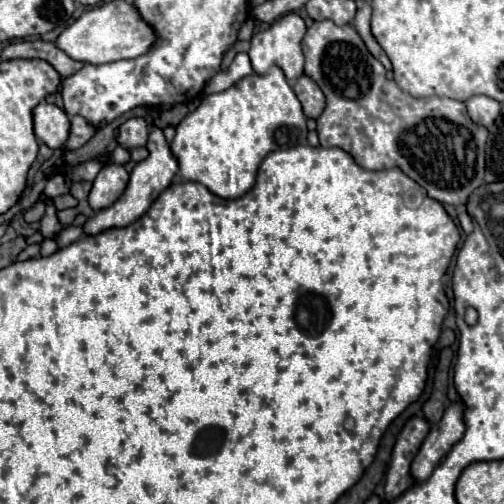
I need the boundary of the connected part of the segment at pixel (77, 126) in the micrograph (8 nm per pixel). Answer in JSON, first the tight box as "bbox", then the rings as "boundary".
{"bbox":[62,116,96,152],"boundary":[[[74,116],[70,120],[70,136],[68,136],[66,144],[62,146],[62,150],[70,152],[70,150],[76,150],[76,148],[84,146],[94,136],[94,132],[96,130],[82,116]]]}

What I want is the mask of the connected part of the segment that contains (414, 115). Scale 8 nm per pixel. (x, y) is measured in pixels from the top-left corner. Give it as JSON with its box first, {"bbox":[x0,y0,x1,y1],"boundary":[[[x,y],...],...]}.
{"bbox":[302,20,488,204],"boundary":[[[332,20],[314,22],[302,38],[306,56],[304,72],[320,86],[326,96],[326,108],[316,120],[320,146],[338,146],[352,154],[358,166],[366,170],[402,168],[406,176],[426,188],[428,196],[442,204],[466,204],[476,186],[484,182],[484,148],[488,130],[476,126],[466,112],[466,104],[452,98],[414,98],[398,88],[394,80],[386,78],[386,68],[368,52],[358,32],[346,24],[336,26]]]}

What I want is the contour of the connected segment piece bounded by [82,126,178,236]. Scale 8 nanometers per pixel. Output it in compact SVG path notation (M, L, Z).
M152 126L150 128L150 138L148 138L148 144L146 148L150 150L148 158L144 162L138 162L130 174L130 182L124 190L124 194L110 206L110 208L104 208L104 210L98 210L94 212L94 216L90 216L82 230L86 236L96 236L104 230L110 230L110 228L124 228L132 222L136 222L136 218L144 216L148 212L148 206L152 206L152 202L170 186L174 174L178 172L178 162L174 160L172 152L170 152L170 146L162 134L162 130L158 126Z

